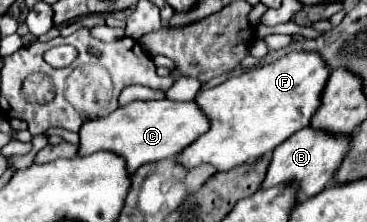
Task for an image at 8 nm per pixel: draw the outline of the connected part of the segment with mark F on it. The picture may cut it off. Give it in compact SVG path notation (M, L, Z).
M294 51L274 63L230 77L214 89L200 91L194 101L206 113L210 129L182 149L176 161L188 165L188 169L212 165L218 171L226 171L274 151L274 147L290 135L310 125L310 117L320 105L320 93L328 75L326 63L316 53Z

